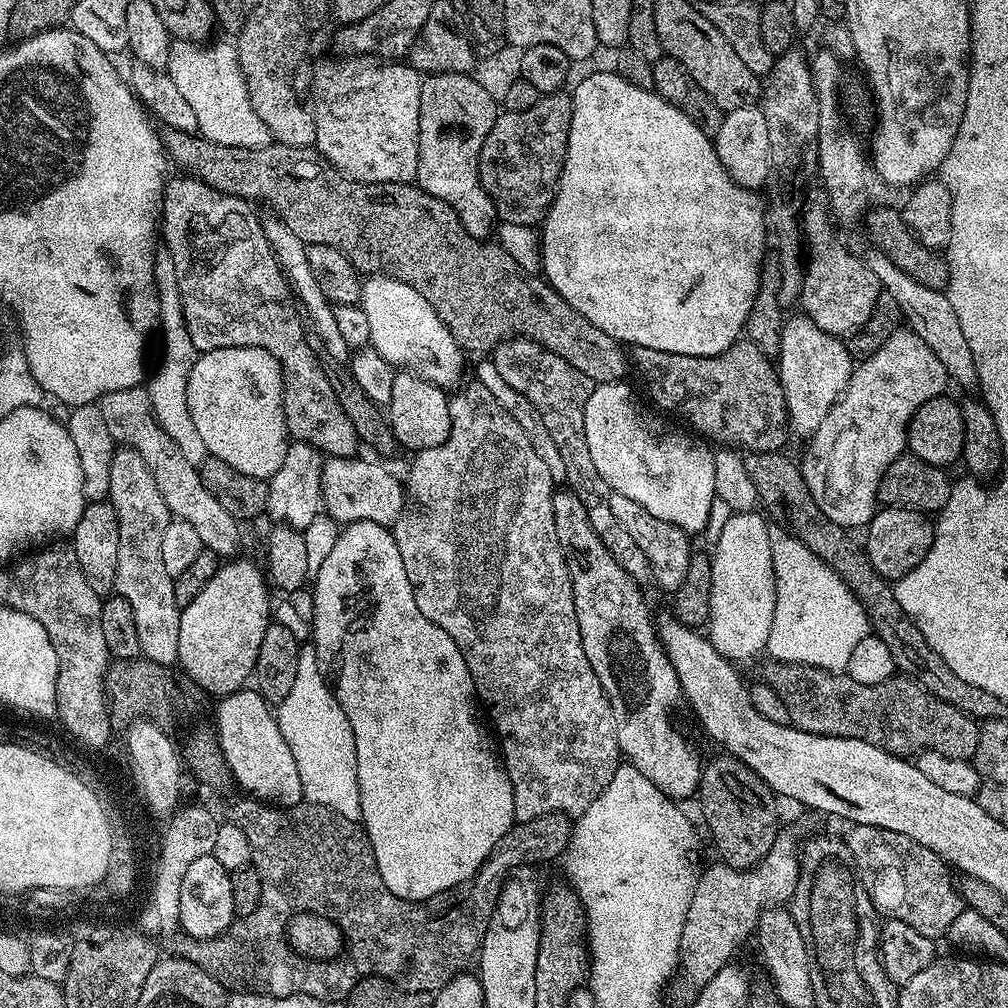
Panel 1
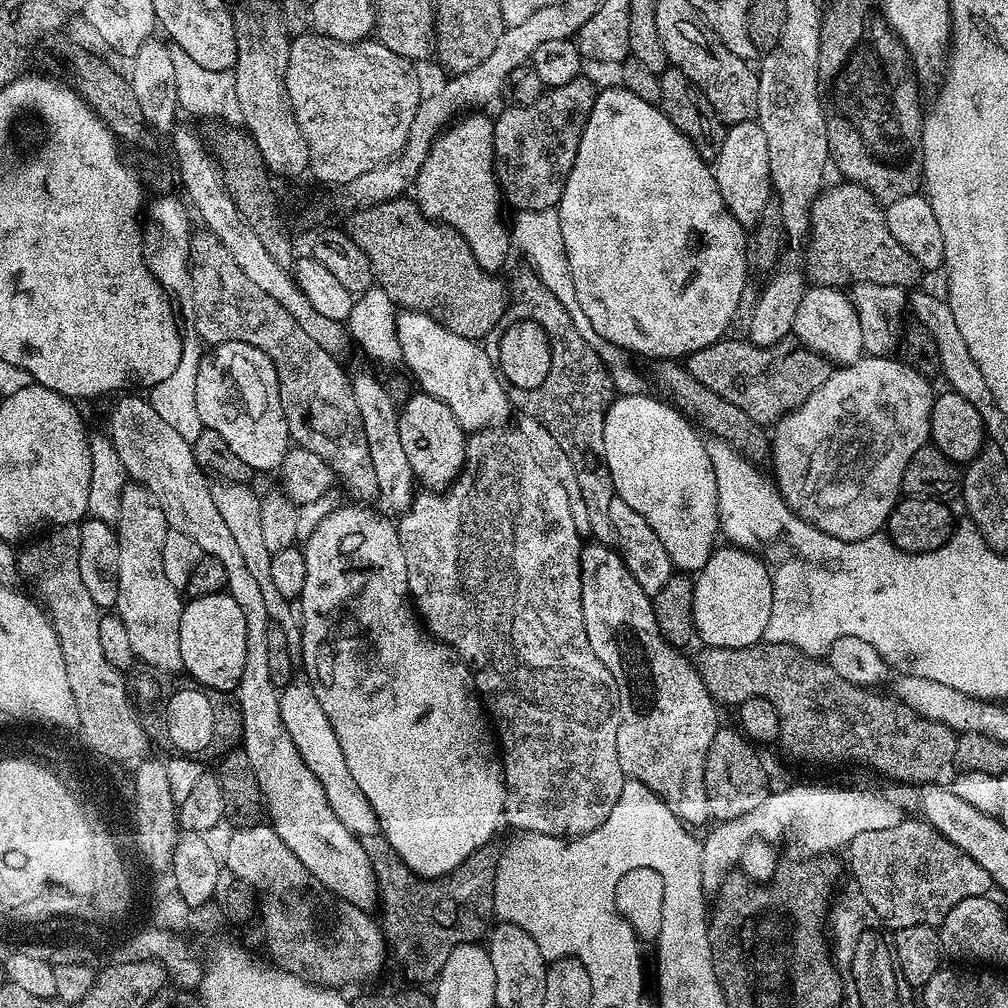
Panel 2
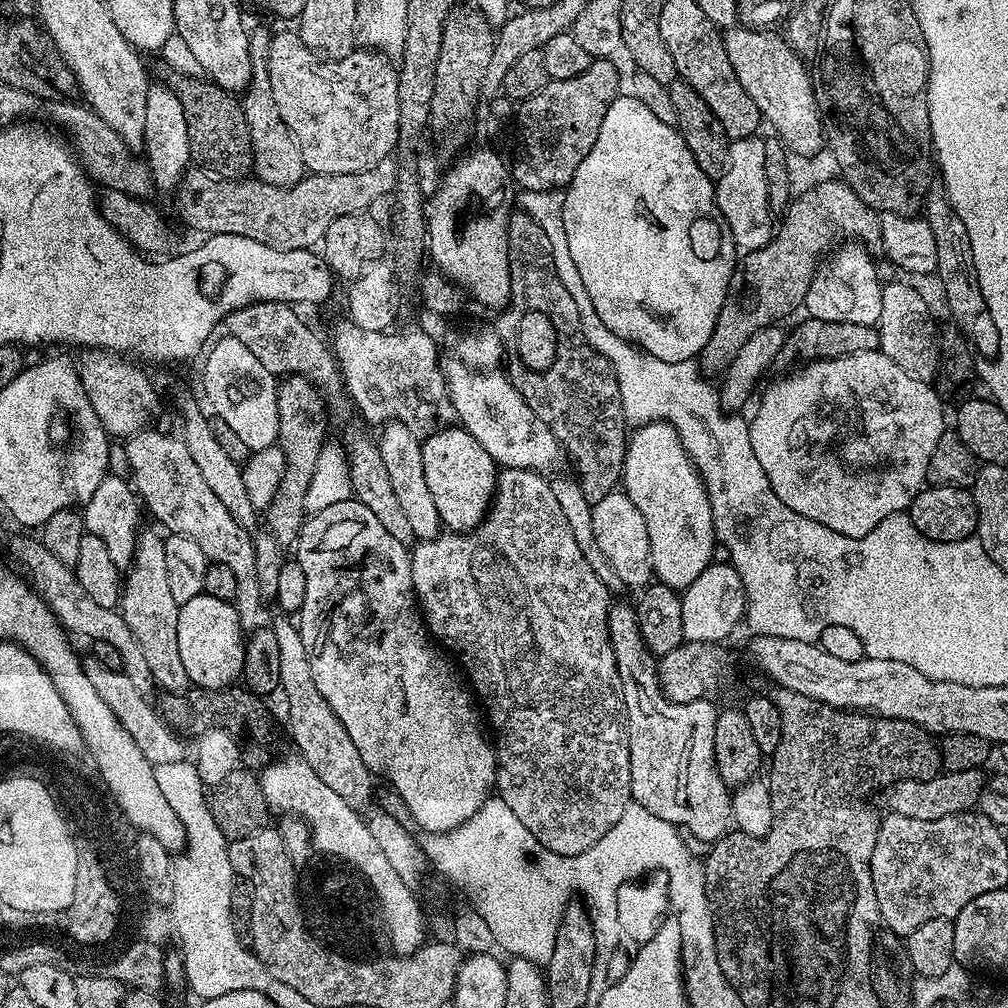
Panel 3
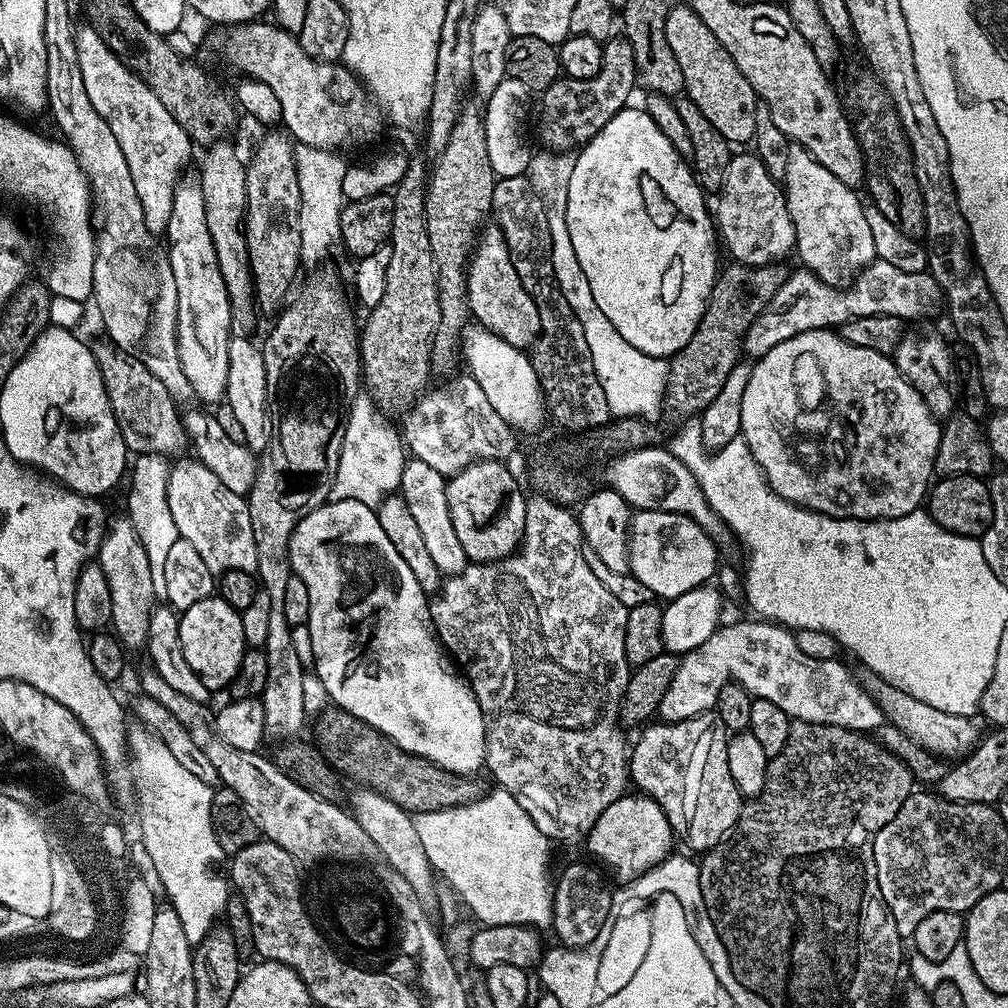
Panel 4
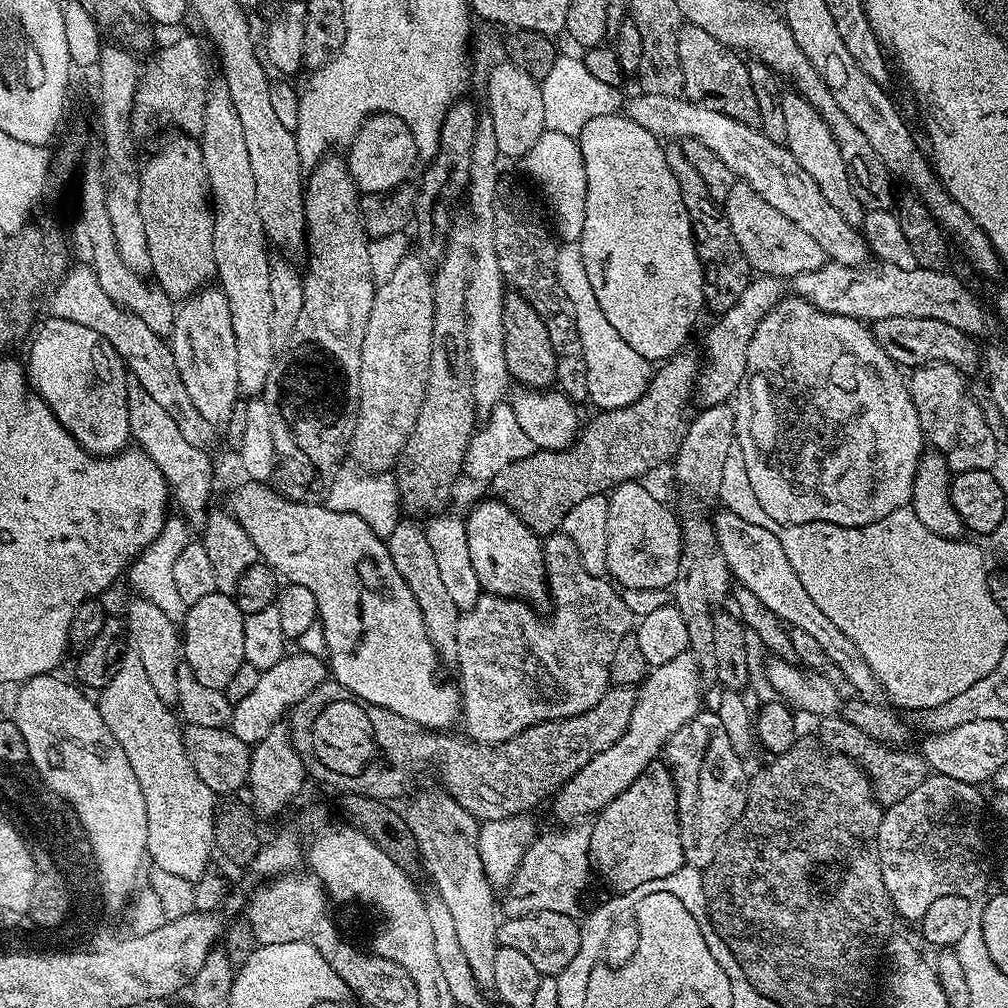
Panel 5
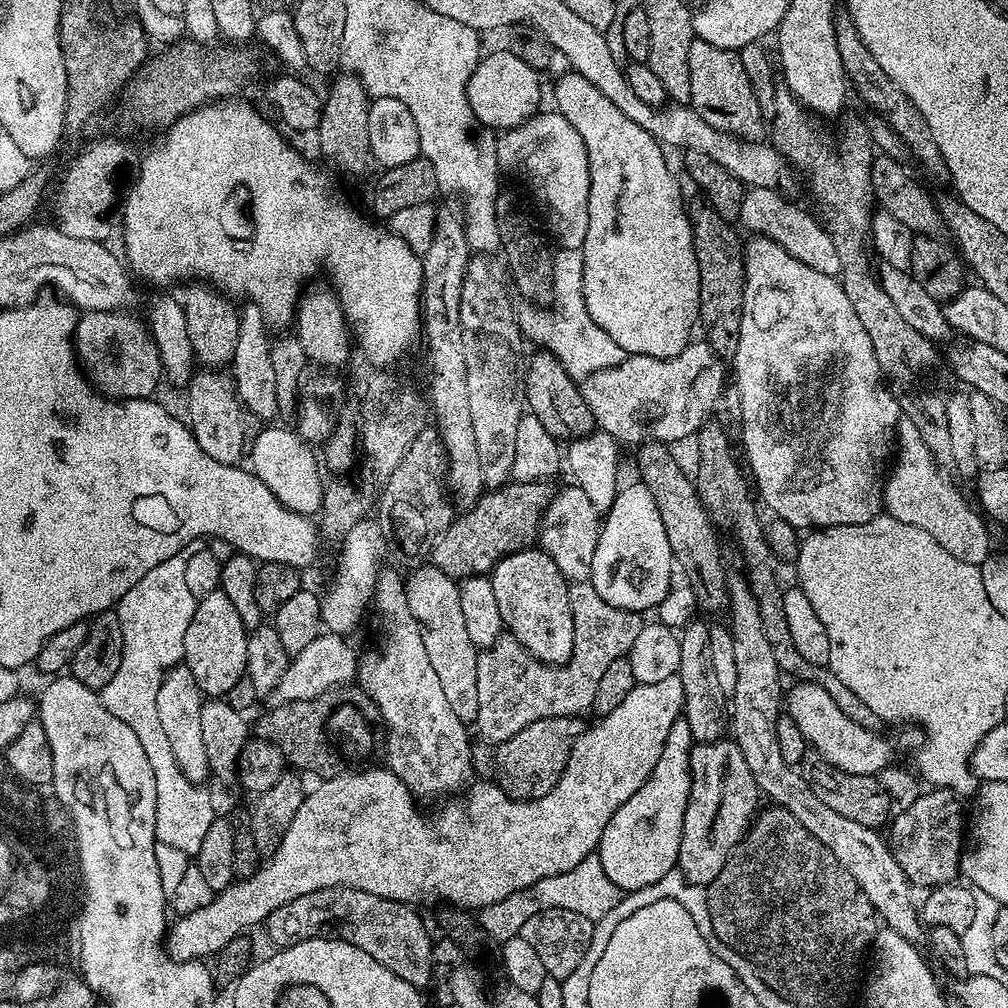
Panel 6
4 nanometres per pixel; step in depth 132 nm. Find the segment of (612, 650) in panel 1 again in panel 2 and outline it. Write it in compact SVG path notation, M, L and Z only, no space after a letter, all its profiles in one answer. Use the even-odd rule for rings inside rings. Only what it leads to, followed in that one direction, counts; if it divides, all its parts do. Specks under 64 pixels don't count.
M589 542L585 543L580 550L580 577L582 578L582 622L586 626L586 638L590 642L590 650L594 650L594 654L598 654L598 662L602 662L602 666L606 666L606 670L610 670L610 674L614 674L614 682L618 690L618 715L620 725L618 726L618 762L622 766L625 777L629 780L637 780L645 784L663 804L670 806L672 813L677 816L685 826L687 825L707 825L709 823L712 811L710 810L710 802L706 794L706 782L704 781L704 759L710 750L710 742L714 738L718 721L716 721L717 701L712 699L708 693L708 688L702 682L700 672L697 670L695 663L691 659L684 657L685 653L681 649L676 648L670 642L666 642L666 638L662 638L662 634L658 630L658 618L654 618L654 606L652 605L652 597L648 596L642 586L638 586L638 582L634 582L634 574L630 574L630 570L626 570L624 560L620 557L619 551L615 547L609 546L607 543Z

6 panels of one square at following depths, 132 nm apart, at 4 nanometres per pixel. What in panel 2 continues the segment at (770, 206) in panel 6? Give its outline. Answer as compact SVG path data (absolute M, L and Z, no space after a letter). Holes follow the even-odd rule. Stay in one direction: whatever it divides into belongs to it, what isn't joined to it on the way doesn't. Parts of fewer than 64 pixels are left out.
M756 120L738 122L728 128L726 142L714 161L714 171L718 190L734 218L745 230L751 230L760 223L766 210L766 202L773 199L772 179L770 178L770 154L766 154L766 134Z

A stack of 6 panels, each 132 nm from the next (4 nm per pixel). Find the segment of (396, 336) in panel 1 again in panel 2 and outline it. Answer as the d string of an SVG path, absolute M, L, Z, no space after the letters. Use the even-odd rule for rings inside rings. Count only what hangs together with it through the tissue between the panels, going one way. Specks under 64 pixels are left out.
M401 311L396 318L396 330L398 332L398 346L403 367L412 371L412 376L417 380L419 391L428 396L438 398L446 406L450 406L450 414L459 422L465 430L479 430L482 428L494 428L509 423L508 415L511 414L509 396L504 393L502 382L490 362L487 351L477 341L467 340L442 326L434 318L430 318L421 312Z

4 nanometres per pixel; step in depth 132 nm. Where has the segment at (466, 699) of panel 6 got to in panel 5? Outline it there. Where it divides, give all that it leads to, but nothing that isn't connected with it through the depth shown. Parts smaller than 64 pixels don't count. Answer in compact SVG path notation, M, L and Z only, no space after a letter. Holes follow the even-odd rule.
M399 522L386 543L394 558L394 566L398 566L398 574L406 578L406 584L410 586L414 598L418 598L418 608L422 610L426 630L430 634L432 645L436 647L437 657L441 661L455 661L458 654L458 622L462 610L454 606L450 593L446 590L446 582L442 582L438 562L434 559L434 550L430 550L430 542L426 538L424 528L421 525Z

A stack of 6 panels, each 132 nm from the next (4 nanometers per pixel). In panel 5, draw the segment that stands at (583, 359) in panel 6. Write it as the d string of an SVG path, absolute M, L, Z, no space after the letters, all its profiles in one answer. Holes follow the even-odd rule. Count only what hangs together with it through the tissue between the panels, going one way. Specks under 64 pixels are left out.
M564 242L559 245L557 274L566 298L574 302L578 338L582 338L582 351L586 360L588 400L596 403L595 407L600 410L625 408L627 404L633 404L648 391L654 375L653 365L642 358L638 350L633 350L630 342L622 342L618 330L614 330L614 326L606 322L606 314L602 314L598 298L594 298L594 286L590 286L579 243Z

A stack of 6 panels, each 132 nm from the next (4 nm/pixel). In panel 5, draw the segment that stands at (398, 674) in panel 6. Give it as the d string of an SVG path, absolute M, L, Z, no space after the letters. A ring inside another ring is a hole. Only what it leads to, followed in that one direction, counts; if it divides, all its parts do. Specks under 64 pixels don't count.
M436 788L420 792L413 798L406 811L406 819L420 847L423 867L426 872L428 868L432 875L435 895L446 902L446 910L450 910L458 942L466 953L466 962L470 962L476 983L481 989L488 990L494 982L494 954L498 947L496 935L502 916L498 911L498 896L495 896L494 885L484 872L479 852L481 825L449 792Z

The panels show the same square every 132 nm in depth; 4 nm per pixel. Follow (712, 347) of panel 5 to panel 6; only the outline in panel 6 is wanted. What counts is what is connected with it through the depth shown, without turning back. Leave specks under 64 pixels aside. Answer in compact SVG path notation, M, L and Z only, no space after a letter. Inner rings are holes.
M689 342L686 347L678 353L674 358L670 358L669 360L658 360L653 356L633 356L629 355L623 362L621 362L618 366L614 366L613 368L607 368L606 370L598 370L594 374L590 374L584 381L582 382L582 391L584 393L584 397L586 398L586 402L590 406L590 410L592 411L592 418L595 424L595 427L599 429L599 431L605 432L606 434L610 434L615 438L617 442L621 445L627 446L627 444L632 444L631 446L639 446L642 444L647 444L649 442L655 442L657 444L666 444L669 446L676 446L676 443L679 440L684 440L687 438L695 437L696 433L699 432L700 427L703 424L709 423L712 411L716 408L716 403L720 400L720 395L724 392L724 364L725 361L721 359L721 357L716 355L716 351L710 347L706 342L699 342L700 344L696 344L697 342Z

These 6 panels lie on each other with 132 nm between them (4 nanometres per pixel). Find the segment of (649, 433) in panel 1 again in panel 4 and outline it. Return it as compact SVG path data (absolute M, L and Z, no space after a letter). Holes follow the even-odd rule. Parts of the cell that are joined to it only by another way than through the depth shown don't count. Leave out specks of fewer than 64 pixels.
M658 510L633 511L628 527L628 572L661 601L707 585L716 572L716 552L718 546L688 516Z

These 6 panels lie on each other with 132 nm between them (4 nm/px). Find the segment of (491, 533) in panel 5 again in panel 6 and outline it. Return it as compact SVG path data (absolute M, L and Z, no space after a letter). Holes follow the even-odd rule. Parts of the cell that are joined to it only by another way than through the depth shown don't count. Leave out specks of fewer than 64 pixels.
M539 546L523 548L521 552L502 557L492 569L490 579L494 586L494 599L498 602L498 614L502 614L502 622L510 635L543 664L566 663L574 650L574 618L568 597L570 584L564 579L562 570L554 566L554 558Z

